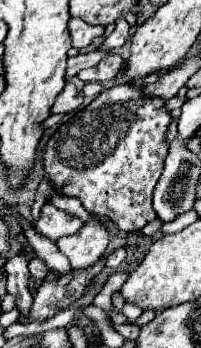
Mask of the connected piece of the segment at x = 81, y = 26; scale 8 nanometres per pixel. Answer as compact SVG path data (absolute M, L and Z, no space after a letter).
M70 18L68 30L70 30L70 36L72 36L72 46L76 50L84 50L86 46L90 46L90 42L94 38L104 34L102 26L90 26L90 24L82 22L80 18Z

